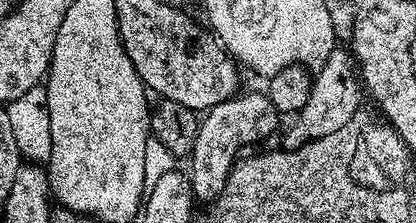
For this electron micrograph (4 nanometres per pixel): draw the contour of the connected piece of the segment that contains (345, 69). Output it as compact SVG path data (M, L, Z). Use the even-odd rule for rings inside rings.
M332 51L330 56L315 75L309 100L298 111L292 126L285 132L281 147L285 150L298 150L301 146L314 142L341 129L361 111L362 84L356 71L356 64L349 51Z

